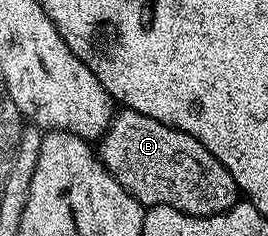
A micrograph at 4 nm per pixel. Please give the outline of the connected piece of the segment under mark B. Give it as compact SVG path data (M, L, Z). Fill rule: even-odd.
M121 107L113 115L112 124L98 141L98 155L106 171L145 206L165 204L191 216L216 216L242 200L230 170L198 138L129 108Z

